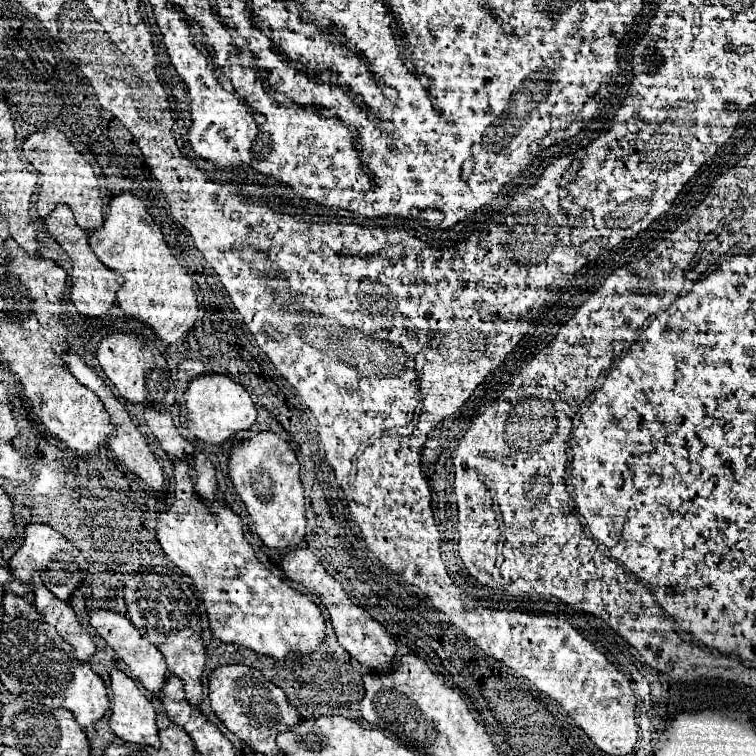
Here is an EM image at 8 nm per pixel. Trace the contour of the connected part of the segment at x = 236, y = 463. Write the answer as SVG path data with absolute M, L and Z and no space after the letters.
M259 432L253 438L233 446L229 456L229 476L239 498L247 506L255 532L267 548L283 550L303 540L307 518L303 486L299 482L299 462L285 440L273 432Z

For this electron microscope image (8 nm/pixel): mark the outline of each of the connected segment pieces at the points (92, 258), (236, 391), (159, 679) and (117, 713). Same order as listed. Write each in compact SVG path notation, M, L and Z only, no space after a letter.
M59 204L47 218L45 224L49 228L49 232L55 236L55 240L59 242L59 246L69 254L71 264L73 264L73 276L71 276L71 300L75 304L75 308L85 314L85 316L101 316L105 314L113 304L115 304L115 294L117 290L123 286L123 278L121 274L113 272L111 268L103 266L103 262L93 254L91 246L89 246L89 234L85 230L81 230L75 224L73 212L69 210L69 206Z
M209 374L195 378L187 392L185 392L185 404L187 404L187 420L189 430L209 444L221 444L219 434L225 434L227 440L239 432L251 430L251 426L257 420L257 408L249 396L249 392L235 380L223 374Z
M93 610L89 614L89 624L97 630L99 636L105 638L105 642L117 652L117 656L127 664L127 668L131 670L131 676L137 678L143 688L147 688L147 692L151 694L159 694L167 676L167 664L163 654L157 650L157 646L153 646L149 640L145 640L141 636L141 632L131 624L131 620L123 614L111 612L111 610Z
M117 666L111 676L111 718L109 726L113 734L125 742L157 746L155 710L151 702L141 694L133 678L121 672Z

